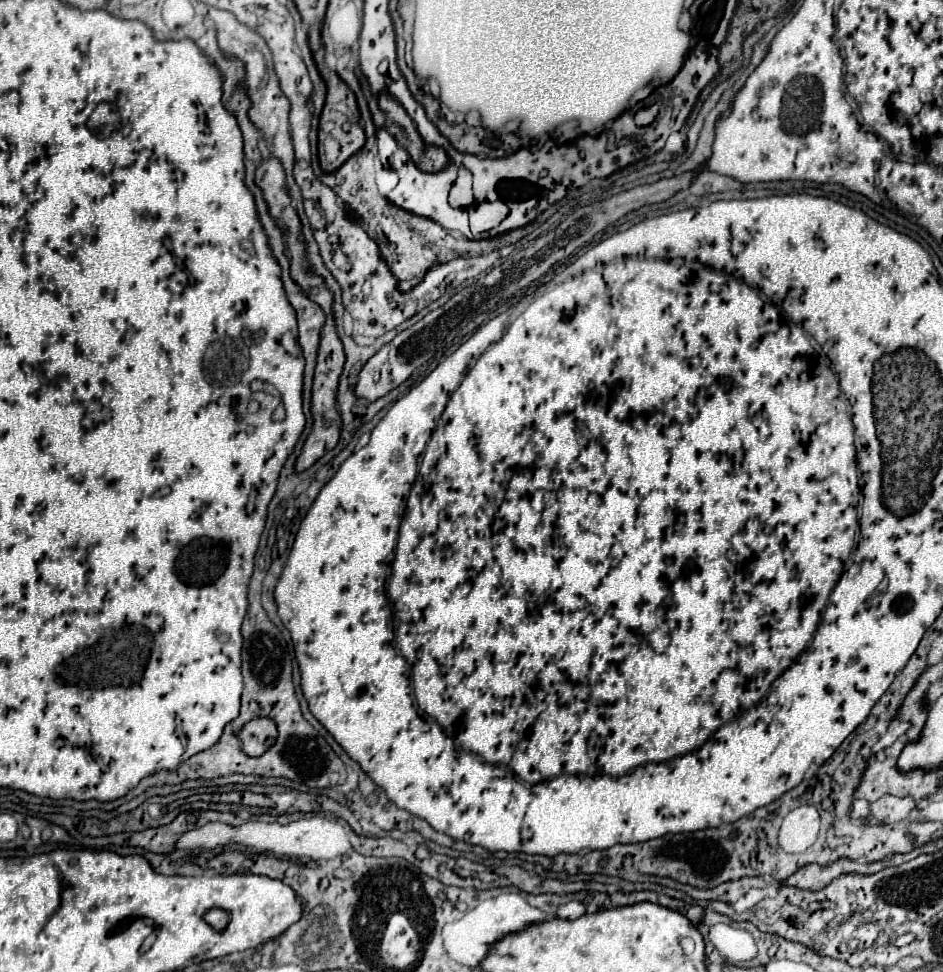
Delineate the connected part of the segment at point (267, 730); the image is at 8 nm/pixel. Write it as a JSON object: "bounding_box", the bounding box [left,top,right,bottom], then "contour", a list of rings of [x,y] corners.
{"bounding_box":[238,717,276,757],"contour":[[[258,717],[248,721],[238,731],[238,739],[242,741],[242,751],[250,757],[262,755],[274,741],[276,741],[276,725],[266,717]]]}

